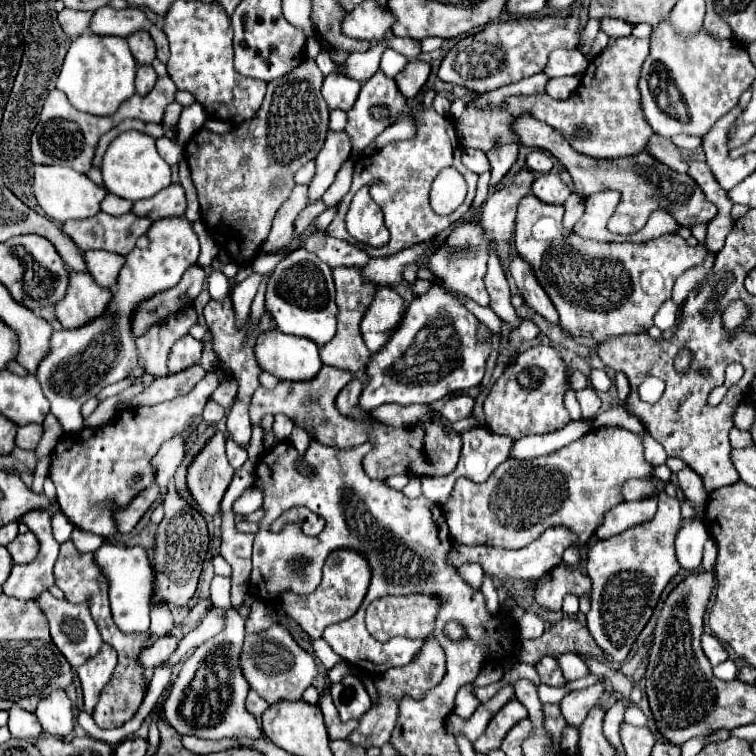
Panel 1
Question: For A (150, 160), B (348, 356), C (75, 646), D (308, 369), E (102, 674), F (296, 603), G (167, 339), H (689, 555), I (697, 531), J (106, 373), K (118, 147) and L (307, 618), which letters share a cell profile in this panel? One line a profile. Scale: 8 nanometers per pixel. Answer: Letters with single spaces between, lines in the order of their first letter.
A K
B
C
D
E
F L
G
H I
J

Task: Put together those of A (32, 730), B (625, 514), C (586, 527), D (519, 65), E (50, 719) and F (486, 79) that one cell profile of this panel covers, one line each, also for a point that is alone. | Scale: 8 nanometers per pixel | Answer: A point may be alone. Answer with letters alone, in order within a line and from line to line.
A
B
C
D F
E

